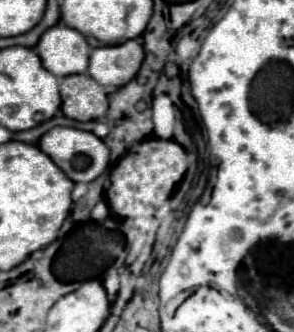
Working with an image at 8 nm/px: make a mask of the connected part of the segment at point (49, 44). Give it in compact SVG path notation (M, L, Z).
M56 24L48 28L40 42L30 48L42 58L42 66L54 76L68 76L86 72L90 46L86 38L66 24Z

